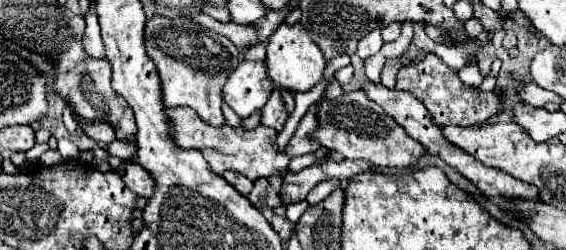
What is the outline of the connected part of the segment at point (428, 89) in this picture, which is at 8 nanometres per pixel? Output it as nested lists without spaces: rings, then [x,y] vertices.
[[[427,54],[423,62],[419,64],[411,64],[411,66],[403,66],[399,68],[397,74],[397,86],[399,90],[411,92],[415,98],[419,98],[425,108],[429,110],[433,122],[437,126],[461,126],[461,128],[469,128],[473,124],[483,124],[489,118],[497,116],[503,108],[503,90],[495,88],[493,92],[483,92],[479,88],[467,86],[461,82],[461,78],[457,76],[457,70],[449,68],[437,54]]]

